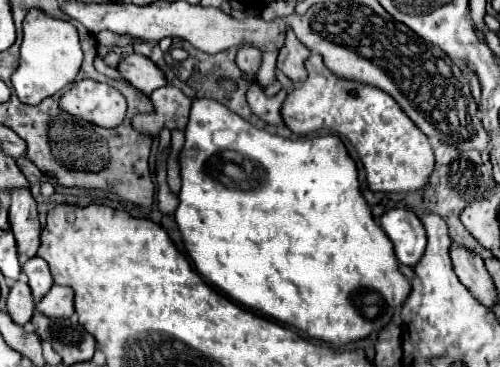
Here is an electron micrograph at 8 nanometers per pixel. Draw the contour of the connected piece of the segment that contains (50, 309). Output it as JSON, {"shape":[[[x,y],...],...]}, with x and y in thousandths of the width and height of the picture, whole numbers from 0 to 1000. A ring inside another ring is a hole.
{"shape":[[[106,777],[102,793],[74,826],[74,847],[94,864],[142,864],[150,853],[146,793],[138,782]]]}

